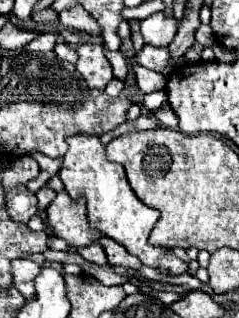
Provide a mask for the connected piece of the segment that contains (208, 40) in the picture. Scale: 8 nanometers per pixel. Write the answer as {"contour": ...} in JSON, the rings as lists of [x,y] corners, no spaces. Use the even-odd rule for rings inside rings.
{"contour":[[[201,24],[195,33],[195,40],[204,47],[211,47],[216,42],[216,37],[210,25]]]}

